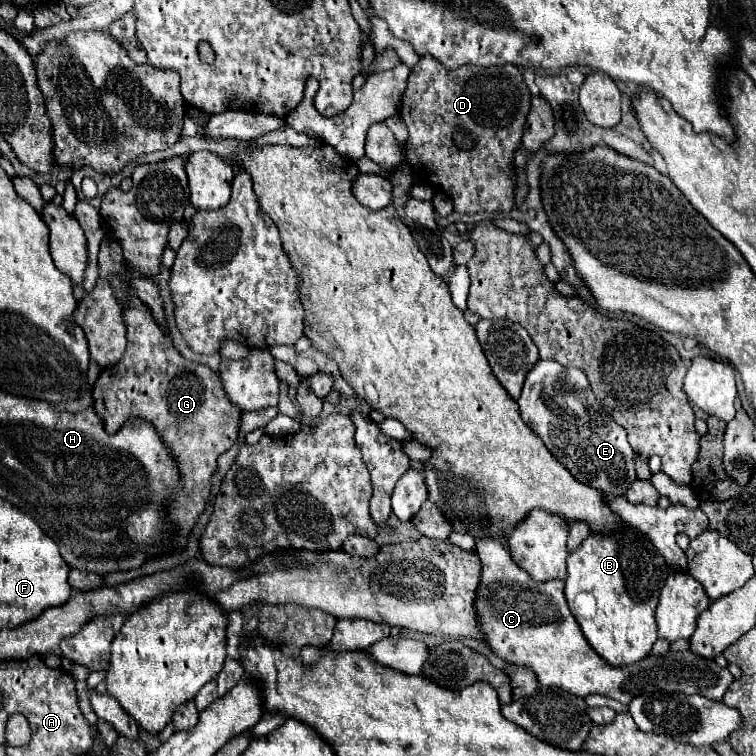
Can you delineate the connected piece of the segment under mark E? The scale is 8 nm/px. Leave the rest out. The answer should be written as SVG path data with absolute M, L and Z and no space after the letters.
M539 360L525 378L517 404L523 422L579 482L607 496L621 496L637 480L633 448L627 442L625 428L599 404L581 370L561 366L555 360Z

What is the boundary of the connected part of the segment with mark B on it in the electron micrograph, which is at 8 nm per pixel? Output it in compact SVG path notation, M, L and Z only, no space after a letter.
M621 524L611 534L595 534L591 532L581 546L577 546L567 556L567 578L565 578L565 596L573 616L577 618L587 642L593 650L611 666L627 666L631 662L643 660L655 640L657 640L657 622L655 608L659 602L659 592L669 576L671 568L659 550L651 544L651 540L629 524Z

